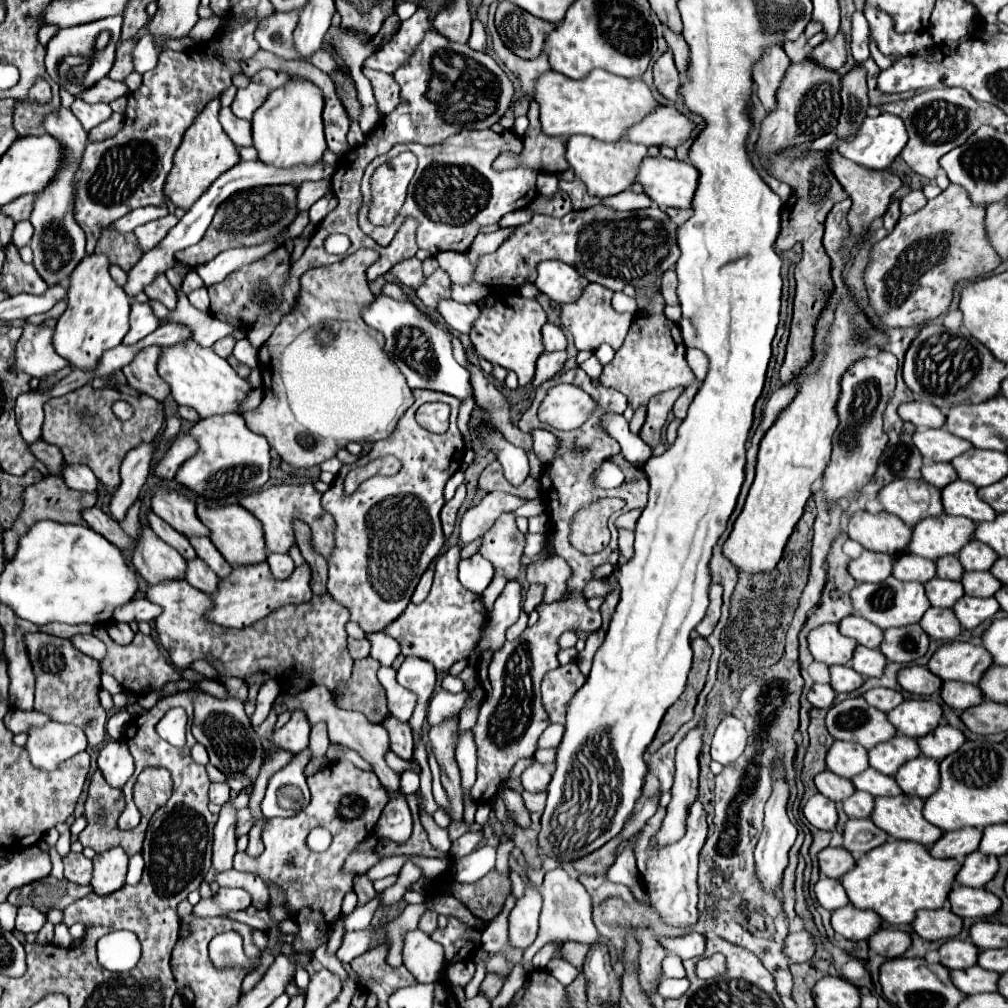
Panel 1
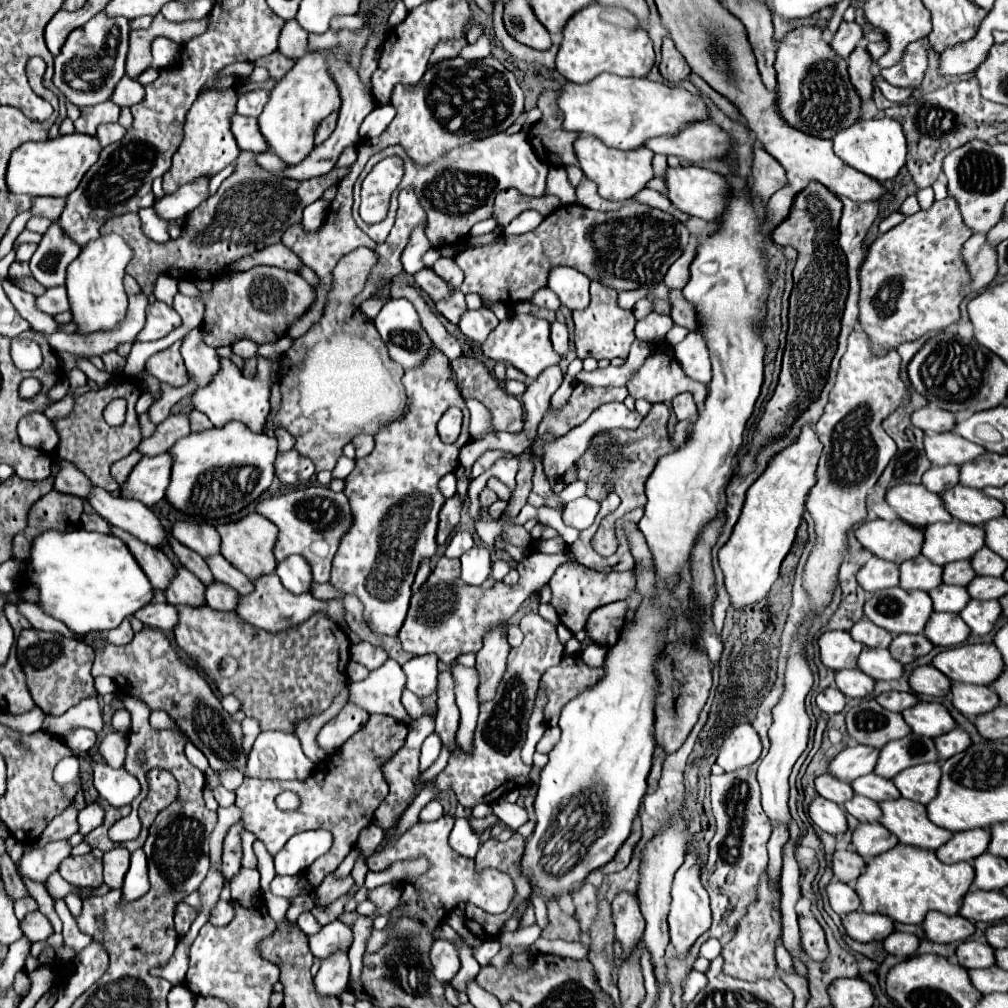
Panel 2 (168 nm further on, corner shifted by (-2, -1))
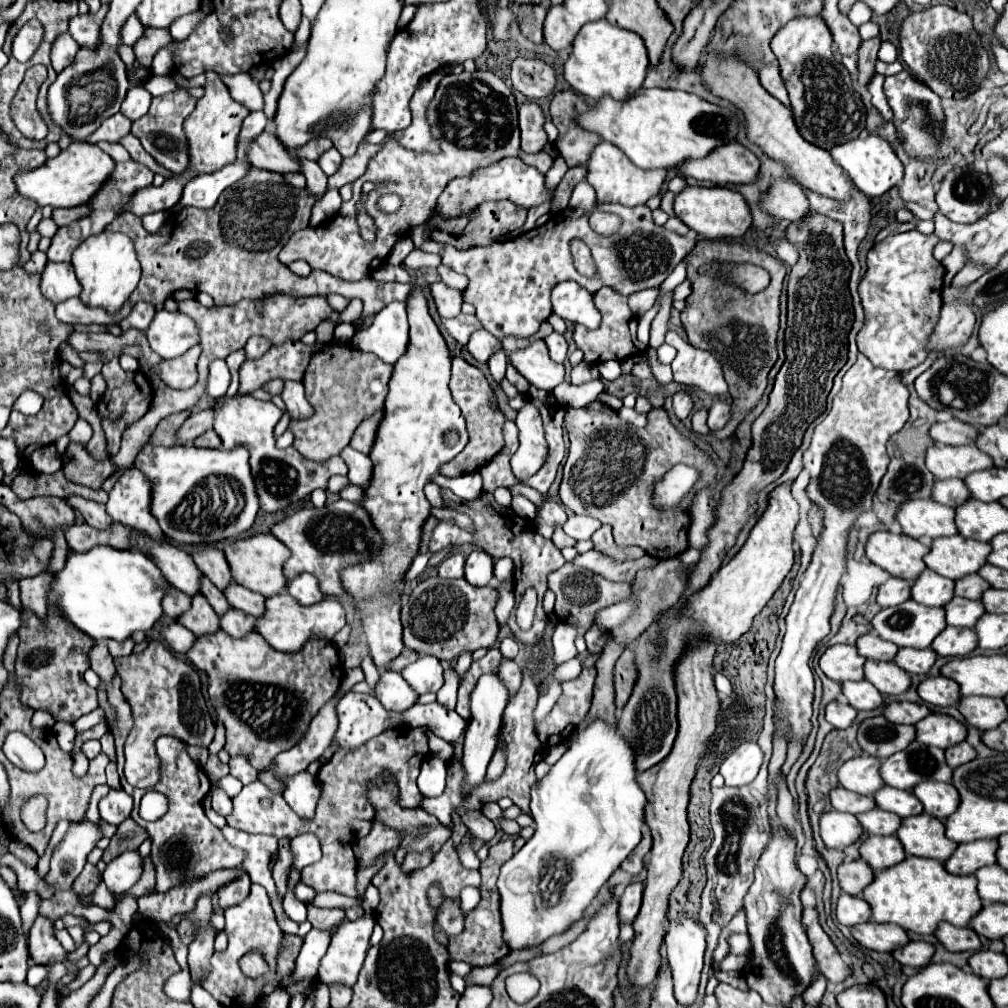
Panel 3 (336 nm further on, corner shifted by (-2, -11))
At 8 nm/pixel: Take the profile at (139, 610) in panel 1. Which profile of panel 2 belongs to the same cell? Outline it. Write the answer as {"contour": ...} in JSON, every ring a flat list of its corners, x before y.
{"contour":[[150,604,134,614,144,626,158,630,174,630,178,624,178,610,172,604]]}

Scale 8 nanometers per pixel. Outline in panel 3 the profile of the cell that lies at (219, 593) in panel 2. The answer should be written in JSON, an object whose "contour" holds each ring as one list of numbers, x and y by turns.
{"contour":[[230,608,220,616,220,628,230,636,244,636,246,632,254,630,254,624,256,624,256,618,248,616,238,608]]}

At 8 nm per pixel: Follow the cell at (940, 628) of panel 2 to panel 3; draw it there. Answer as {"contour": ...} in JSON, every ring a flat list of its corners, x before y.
{"contour":[[946,626,944,632,940,632,934,638,932,650,938,656,966,656,976,648,976,632,972,628,954,628]]}

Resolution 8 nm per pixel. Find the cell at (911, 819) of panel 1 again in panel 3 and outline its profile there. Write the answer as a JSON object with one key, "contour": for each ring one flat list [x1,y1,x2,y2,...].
{"contour":[[926,812,902,818,896,836,902,842,906,854,912,854,912,856,946,862,950,854,956,850,956,844,948,840,944,834,942,820]]}

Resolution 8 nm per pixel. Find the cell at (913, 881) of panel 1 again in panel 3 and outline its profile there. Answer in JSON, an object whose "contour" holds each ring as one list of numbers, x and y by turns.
{"contour":[[906,856,902,864,878,872,872,884,862,890,862,898,872,908,872,922,898,924,916,934,934,934,938,922,950,922,958,928,968,926,970,918,982,908,974,874,948,874,942,862,916,856]]}

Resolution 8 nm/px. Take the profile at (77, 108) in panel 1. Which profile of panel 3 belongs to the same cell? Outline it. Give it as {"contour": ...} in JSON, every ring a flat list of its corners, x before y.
{"contour":[[118,112,118,114,114,114,114,116,106,118,106,120,100,124,100,128,94,130,94,132,86,138,86,142,90,142,90,144,98,144,100,140,118,142,118,140,120,140,122,136,126,136,128,132,130,132,130,128,128,128,128,118]]}

